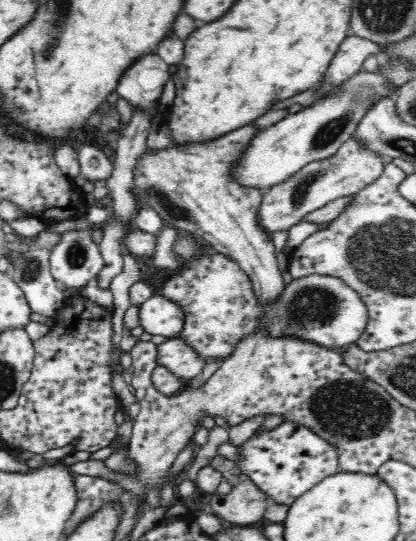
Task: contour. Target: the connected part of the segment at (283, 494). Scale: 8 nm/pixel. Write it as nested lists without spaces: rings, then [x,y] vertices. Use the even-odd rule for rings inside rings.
[[[281,421],[279,426],[263,434],[258,434],[256,429],[247,442],[236,448],[245,458],[234,464],[250,476],[250,481],[265,491],[274,503],[282,505],[292,505],[313,485],[339,472],[338,454],[331,442],[295,421]]]

